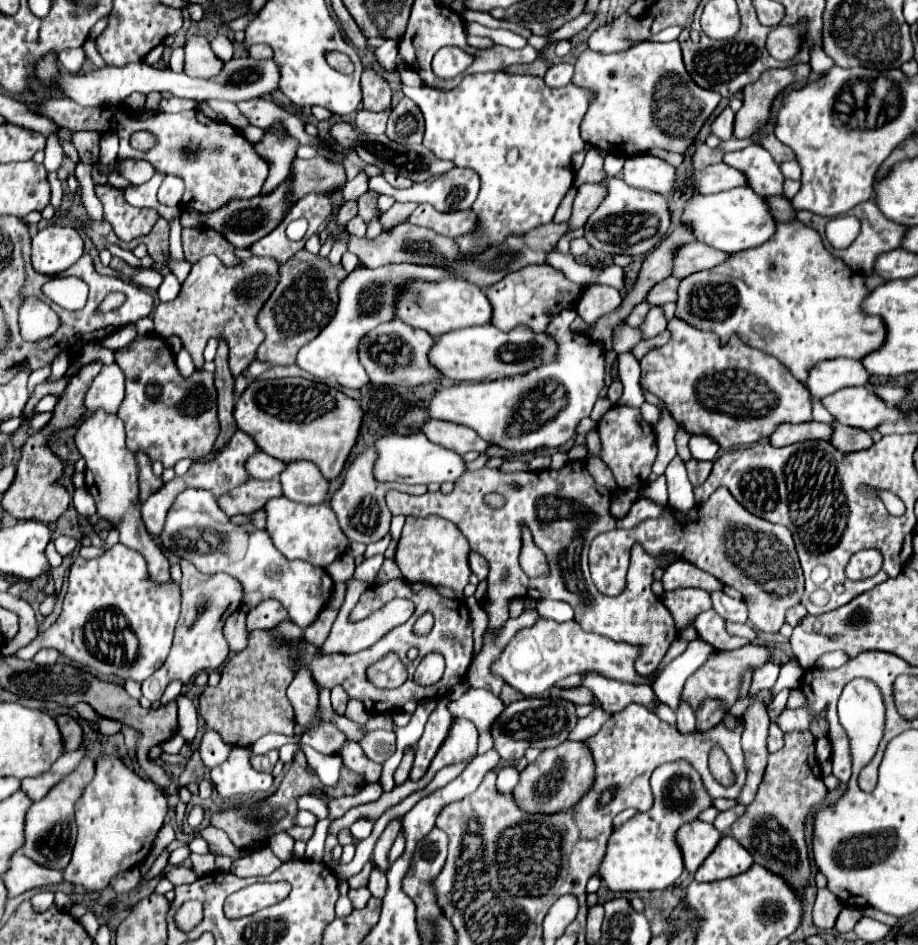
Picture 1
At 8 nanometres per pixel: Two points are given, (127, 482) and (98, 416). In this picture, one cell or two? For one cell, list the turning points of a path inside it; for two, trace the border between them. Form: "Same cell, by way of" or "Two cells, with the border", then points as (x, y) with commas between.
Same cell, by way of (105, 450)

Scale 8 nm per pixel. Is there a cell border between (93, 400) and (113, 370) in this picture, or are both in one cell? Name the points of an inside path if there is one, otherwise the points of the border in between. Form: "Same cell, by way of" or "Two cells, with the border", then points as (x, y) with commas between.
Same cell, by way of (96, 402)

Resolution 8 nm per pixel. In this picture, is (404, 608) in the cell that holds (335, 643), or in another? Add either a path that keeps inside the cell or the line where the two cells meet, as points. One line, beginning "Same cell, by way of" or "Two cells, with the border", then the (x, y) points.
Same cell, by way of (369, 625)

